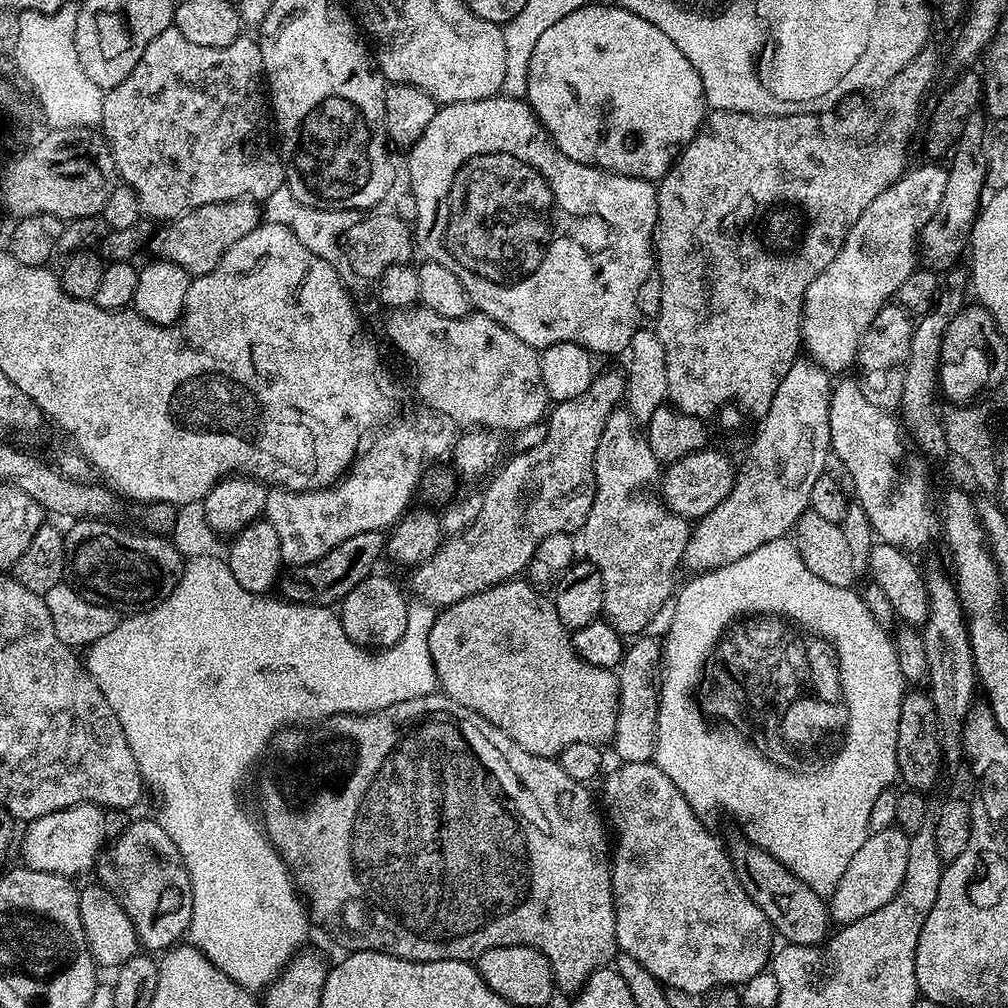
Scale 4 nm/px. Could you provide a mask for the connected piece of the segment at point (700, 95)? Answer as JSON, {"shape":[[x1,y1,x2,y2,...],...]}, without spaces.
{"shape":[[589,2,583,8,566,14,560,22,554,23,554,26,546,30,542,38,538,39,529,62,526,102,532,107,532,111,536,113,540,124,552,137,558,150,566,154,566,158,574,158,574,162,593,164,595,168,603,168,606,172,617,172,619,176,636,176,640,180,653,182,658,182,664,177,671,168,673,159,679,156,684,151,684,147,696,137,696,132,704,123,706,115,702,78,698,70,694,70,690,58,686,58,686,54,682,54,682,50,678,50,678,46,674,46,674,42,670,42,670,38,666,38,666,34,662,34,658,26,654,26,654,22,646,22,646,18,638,18,638,14,625,8,617,8,612,2,608,4]]}

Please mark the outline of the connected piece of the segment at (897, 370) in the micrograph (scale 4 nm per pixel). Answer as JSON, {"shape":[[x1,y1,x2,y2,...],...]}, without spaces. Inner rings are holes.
{"shape":[[889,302,870,322,866,334,860,343,860,352,856,356,856,364,860,368,858,383,864,396,877,408,892,410,899,405,902,398,902,382,904,367,910,358,910,338,914,327,913,317,899,303]]}

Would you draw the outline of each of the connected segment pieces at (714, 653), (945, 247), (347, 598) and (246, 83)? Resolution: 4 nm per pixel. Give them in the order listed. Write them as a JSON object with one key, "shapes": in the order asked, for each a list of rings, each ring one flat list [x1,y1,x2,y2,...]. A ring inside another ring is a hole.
{"shapes":[[[783,538,774,541,768,541,765,545,760,546,756,550,751,550,750,554,745,557,738,558,737,561,730,562,728,565,722,565,720,568,710,569,691,577,693,580,685,586,681,587,675,593,674,605,676,609,672,612,672,621,668,624,668,637,662,643,662,671,658,676,658,697,657,702,657,728,656,728,656,755,654,757,655,764,660,767,662,774,666,774,666,778,670,778,670,782,674,782,674,786,678,786,678,790,682,792,686,798,686,802,690,804,696,815,701,818,709,818,715,812,720,812,725,808,738,823,744,827,742,832,743,839,750,844,756,844,760,848,765,848,775,860,782,862,790,869,795,876,802,882,806,882,806,886,810,886,814,891,821,894,831,894,839,884,839,880,848,872,850,862,854,858,854,854,858,854,858,848,866,842,869,831,868,823,870,822,870,810,874,810,874,802,878,802,878,794,882,794,882,790,893,787,894,781,897,779,896,771,896,743,898,742,898,718,902,714,902,698,906,691,906,683,899,670,898,658,896,657,896,647,893,644,891,635,887,629,882,628,874,616,864,605,863,598,859,591,852,588,843,588,842,586,830,586,830,582,822,582,822,578,818,578,818,574,810,574,810,570,806,570,806,562,802,562,802,558,798,554,795,543,791,539],[715,604,728,604,728,608,716,608,712,612],[757,614,767,614,770,616,779,616,787,618,793,625,799,626,801,629,809,628,819,639,828,640,829,643,836,640,839,644,840,656,843,656,844,668,844,684,847,685,848,704,851,705,852,723,851,736,848,736,847,747,844,752,840,753,838,761,827,767,826,770,819,771,818,774,811,775,810,778,797,778,789,776,787,772,776,771,771,765,765,764,756,757,756,752,752,748,747,747,745,743,738,742,737,736,728,736,727,732,705,731,704,725,700,724,700,717,696,714,696,696,700,692,703,684,717,685,720,680,729,680,733,676,757,676,758,679,764,681,765,684,776,688,776,692,780,692,780,696,792,696,792,688,796,688,796,683,802,679,809,677,807,664,807,647,801,652,790,653,769,653,769,652,719,652,716,645,720,643,720,637,724,635,726,629,737,618,751,618],[696,696,696,697,692,697],[892,779,894,781,892,781]],[[981,109,970,114,966,127,962,130,962,137,952,150,954,156,952,162,948,164,947,184,945,193,942,194,942,202,918,238,921,259,923,261,925,259,927,261,925,263,936,272,951,269,959,261,957,259,963,250,965,253,973,222,982,207,987,187,985,152,987,129,988,118]],[[381,574,367,576,350,594,346,594,338,605,342,630,348,637,369,650,393,648,406,634,409,601,404,600,400,588]],[[176,27,162,30,158,38,154,38,146,46,142,58,130,70,128,77,118,86,107,89,104,92,104,105,102,106,102,135,112,150,112,161,116,163,116,171,119,179,138,194,141,213,145,217,153,216,156,222,177,220,182,214,193,212,198,206,210,206,221,204,227,200,242,200,251,198,256,202,264,202,268,196,274,194,279,187,286,184,284,178,284,164,280,161,279,151,274,147,274,140,268,137,270,132,270,108,266,103,266,77,264,63,262,62,262,50,255,39,248,34,241,34,230,46,215,48,214,46,197,46,182,38,182,34]]]}

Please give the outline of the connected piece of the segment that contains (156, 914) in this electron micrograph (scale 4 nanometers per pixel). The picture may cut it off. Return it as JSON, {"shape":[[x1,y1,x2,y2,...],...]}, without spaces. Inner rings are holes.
{"shape":[[155,819,129,823,123,834,103,849,94,872,100,875,103,888,126,910,149,953,163,953,187,933,192,917,192,883,170,834]]}

